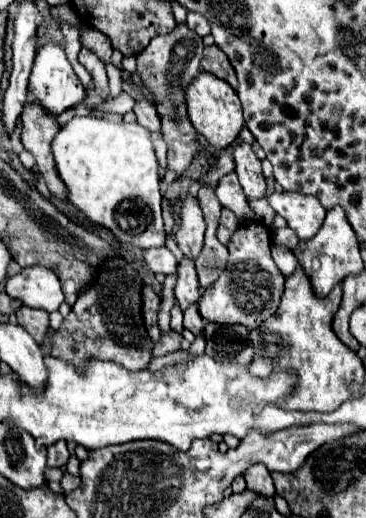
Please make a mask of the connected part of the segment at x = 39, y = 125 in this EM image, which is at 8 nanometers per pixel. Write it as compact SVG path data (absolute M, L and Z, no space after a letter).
M25 104L21 112L21 122L23 122L21 142L25 150L29 150L35 156L35 170L45 180L51 196L61 202L67 202L65 184L63 180L59 180L59 174L55 172L55 160L51 160L51 140L59 132L57 116L47 116L43 108L35 108L35 104L27 108Z

